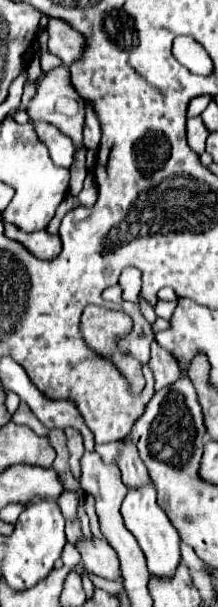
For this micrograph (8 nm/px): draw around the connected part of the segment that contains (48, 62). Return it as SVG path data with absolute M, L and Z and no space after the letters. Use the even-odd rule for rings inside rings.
M44 50L42 56L40 56L40 64L42 64L44 72L50 72L52 68L58 68L62 64L62 60L58 56L52 56L48 50Z

